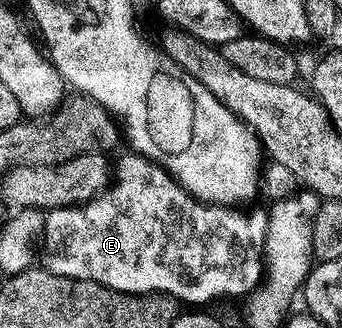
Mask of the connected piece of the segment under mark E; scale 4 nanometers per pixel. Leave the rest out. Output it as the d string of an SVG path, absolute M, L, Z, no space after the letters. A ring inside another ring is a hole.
M125 153L124 163L115 163L115 179L118 179L117 183L115 181L112 186L102 191L97 198L90 199L88 203L76 207L57 207L46 214L43 246L39 251L39 259L42 259L40 262L43 264L44 270L48 271L50 275L95 281L116 291L129 291L132 295L148 295L150 293L171 295L182 304L197 303L193 305L203 305L199 303L209 303L212 299L223 298L224 295L248 296L249 292L261 281L263 277L263 256L265 254L265 234L269 224L268 214L264 210L255 212L248 219L247 216L240 215L237 212L240 210L232 209L230 206L202 203L200 199L195 199L188 191L184 191L172 175L168 171L164 171L158 163L152 163L150 159L136 153Z

